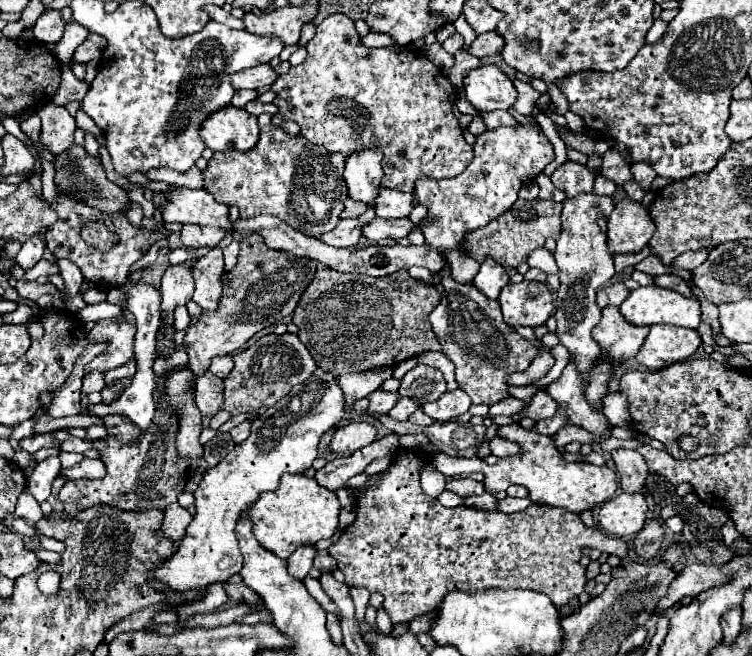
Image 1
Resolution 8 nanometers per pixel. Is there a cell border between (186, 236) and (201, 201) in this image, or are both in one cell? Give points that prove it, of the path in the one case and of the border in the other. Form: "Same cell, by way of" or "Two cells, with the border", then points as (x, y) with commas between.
Two cells, with the border (184, 225), (196, 225), (205, 227), (209, 226), (224, 229), (225, 235), (223, 235), (222, 241), (219, 243), (219, 245)

